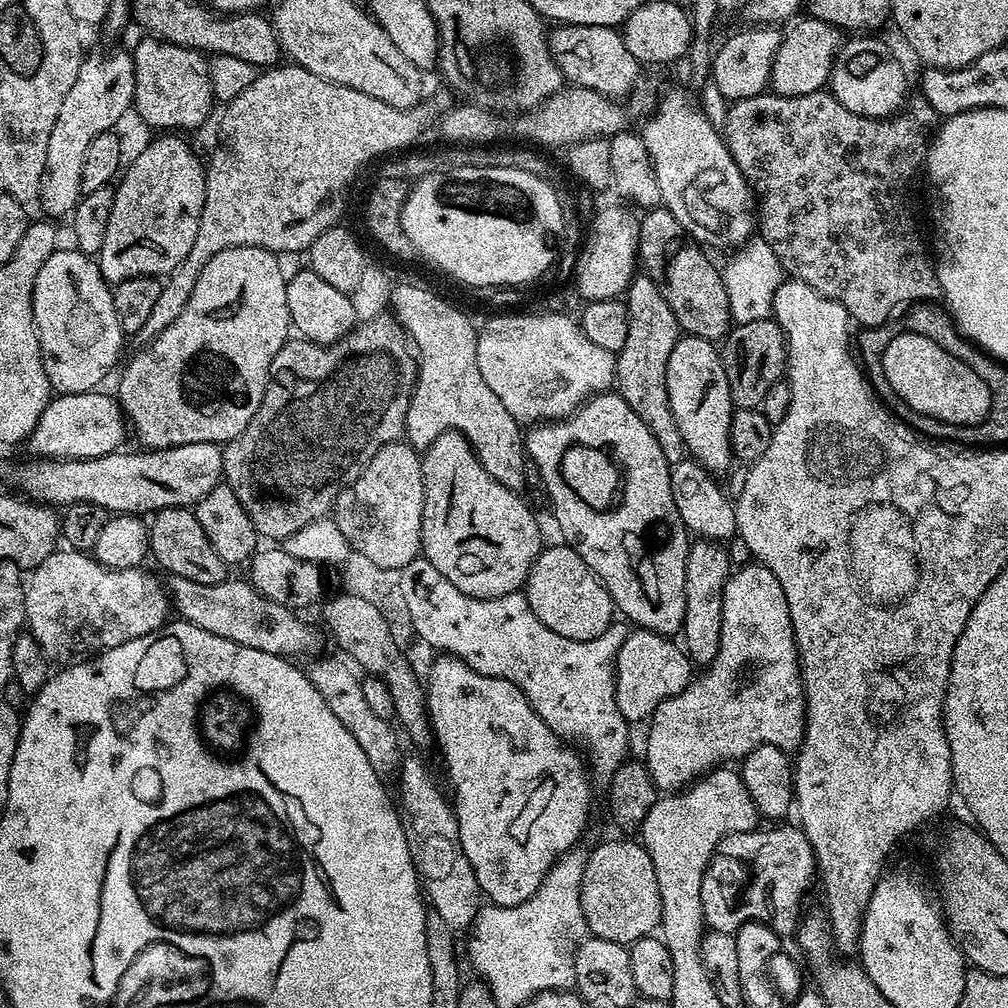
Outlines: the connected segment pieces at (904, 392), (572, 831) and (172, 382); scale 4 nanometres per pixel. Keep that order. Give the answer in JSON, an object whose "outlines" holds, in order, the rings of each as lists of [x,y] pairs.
{"outlines":[[[[923,331],[904,332],[882,348],[882,370],[886,382],[918,414],[926,414],[947,424],[973,428],[988,419],[994,399],[993,389],[986,386],[970,366],[958,358],[946,354],[942,346],[935,344]]],[[[447,654],[437,655],[432,669],[426,676],[426,691],[428,694],[428,722],[430,725],[430,736],[436,740],[436,748],[440,751],[440,760],[444,763],[444,772],[448,775],[448,784],[452,787],[451,803],[454,805],[456,821],[458,822],[458,834],[462,842],[462,850],[466,858],[470,858],[470,866],[474,866],[474,874],[478,878],[478,886],[481,893],[491,903],[501,904],[504,908],[512,908],[516,904],[526,902],[538,890],[538,886],[544,880],[544,876],[552,869],[552,864],[564,853],[573,851],[588,824],[588,811],[592,808],[592,784],[586,764],[571,752],[569,745],[561,737],[542,722],[542,718],[532,709],[532,703],[524,697],[522,690],[502,678],[483,676],[478,674],[469,664],[463,664],[455,656]]],[[[242,246],[241,248],[227,248],[221,252],[215,252],[206,262],[202,274],[198,274],[198,282],[194,282],[194,290],[190,298],[182,306],[182,314],[162,330],[162,334],[155,336],[149,344],[139,349],[137,356],[128,360],[124,373],[120,376],[120,392],[118,399],[127,423],[136,431],[136,440],[141,449],[155,450],[157,448],[173,448],[179,444],[193,444],[194,442],[210,442],[211,444],[223,445],[233,440],[254,418],[258,406],[262,402],[262,394],[266,394],[268,375],[270,374],[270,362],[274,362],[274,354],[282,350],[282,346],[290,338],[290,321],[287,308],[287,284],[286,273],[280,269],[281,257],[275,252],[267,252],[265,248],[254,246]]]]}

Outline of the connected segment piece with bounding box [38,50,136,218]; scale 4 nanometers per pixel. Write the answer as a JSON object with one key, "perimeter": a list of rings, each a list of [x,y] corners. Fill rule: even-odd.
{"perimeter":[[[131,51],[85,55],[78,70],[78,78],[62,101],[58,118],[54,118],[54,130],[50,130],[50,142],[46,145],[46,170],[38,201],[39,207],[44,207],[45,217],[67,217],[75,210],[82,195],[82,166],[86,162],[90,142],[94,142],[98,134],[113,131],[117,127],[116,123],[130,112],[134,104],[135,85]]]}

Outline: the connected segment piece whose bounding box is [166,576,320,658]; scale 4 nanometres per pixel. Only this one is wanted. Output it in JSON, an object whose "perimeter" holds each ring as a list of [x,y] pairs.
{"perimeter":[[[168,576],[166,591],[171,607],[180,611],[181,621],[198,626],[218,638],[285,658],[296,658],[292,656],[300,656],[304,651],[312,652],[320,644],[319,634],[308,628],[306,621],[299,620],[293,609],[266,598],[247,579],[229,578],[220,584],[203,584],[190,582],[190,578]]]}

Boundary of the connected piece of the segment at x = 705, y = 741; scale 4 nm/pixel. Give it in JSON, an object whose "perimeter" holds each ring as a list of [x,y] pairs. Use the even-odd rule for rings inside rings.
{"perimeter":[[[751,562],[737,567],[729,575],[724,587],[724,597],[722,598],[722,638],[718,646],[718,654],[712,663],[703,669],[704,672],[695,677],[676,696],[667,696],[657,708],[652,711],[650,719],[647,721],[648,741],[644,744],[642,759],[652,775],[652,782],[661,793],[671,794],[677,790],[683,790],[689,784],[700,779],[701,776],[709,773],[714,768],[727,765],[729,762],[739,762],[743,760],[750,750],[754,750],[763,744],[778,746],[789,754],[795,753],[800,745],[804,743],[804,680],[800,677],[800,649],[796,647],[796,635],[792,629],[792,619],[790,618],[790,606],[786,606],[786,594],[782,594],[782,586],[778,586],[778,578],[770,574],[770,570],[759,562]]]}

